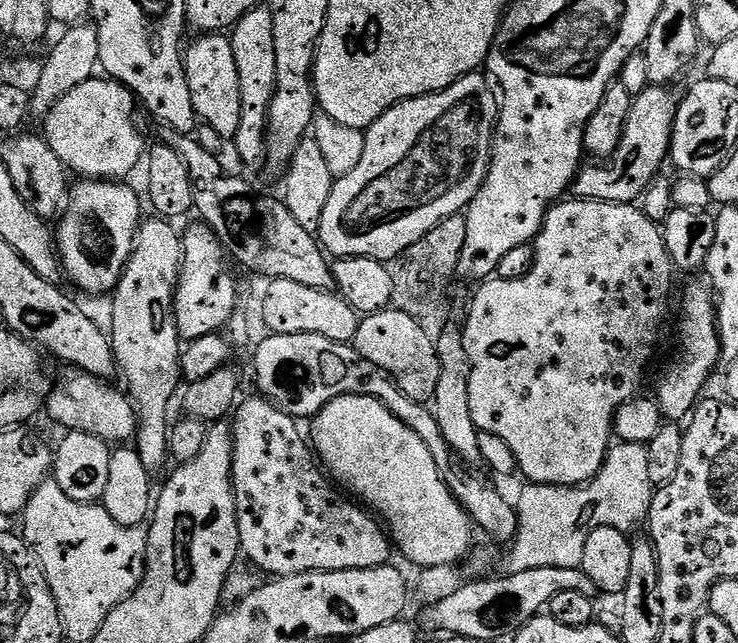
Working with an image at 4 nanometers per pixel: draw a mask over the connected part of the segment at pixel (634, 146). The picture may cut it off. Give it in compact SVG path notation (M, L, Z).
M644 86L640 93L637 91L624 133L611 160L592 166L596 168L581 167L574 181L575 195L581 200L601 200L611 204L639 201L644 191L661 175L660 167L669 159L677 103L677 97L672 97L668 86Z

